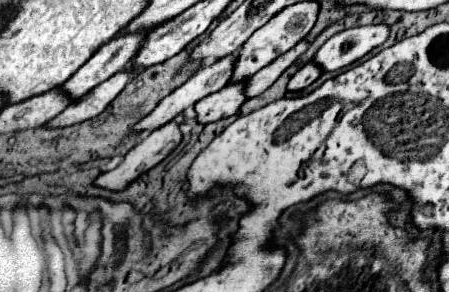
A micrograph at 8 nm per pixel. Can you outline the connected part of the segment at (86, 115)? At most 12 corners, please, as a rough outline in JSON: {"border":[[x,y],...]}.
{"border":[[120,71],[70,103],[48,129],[100,115],[124,89],[132,71]]}

